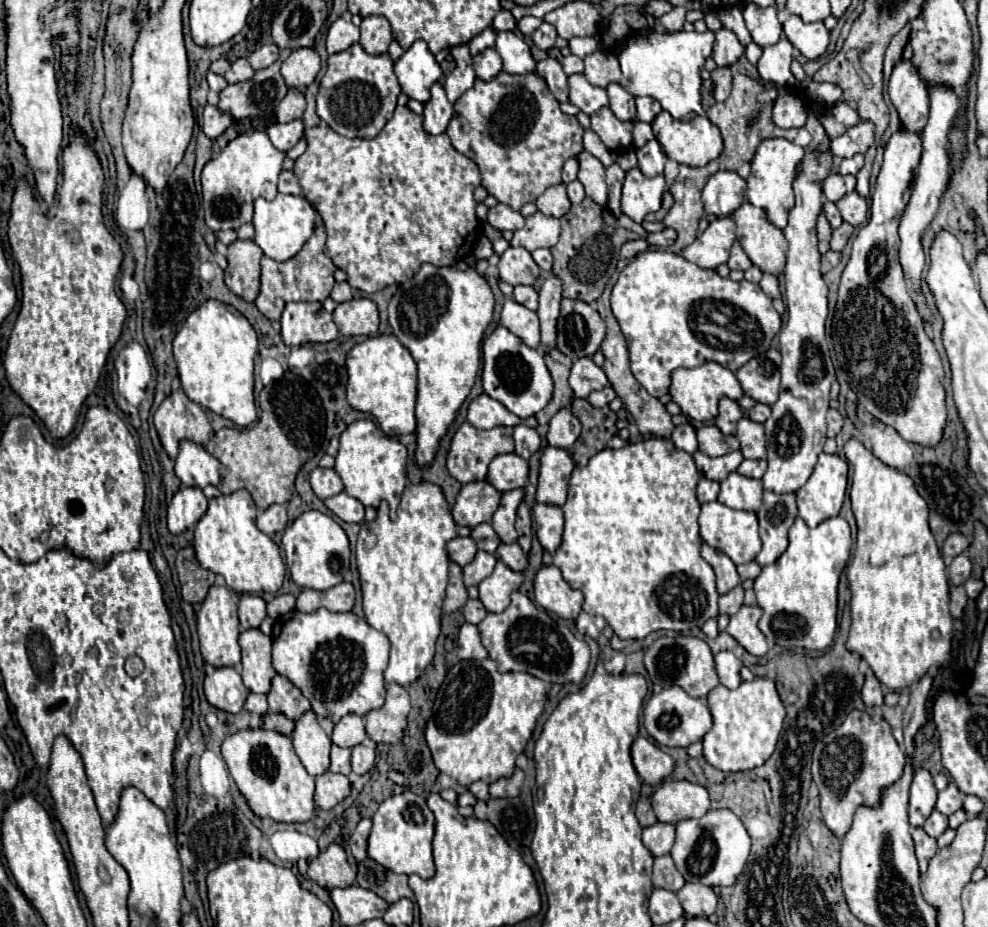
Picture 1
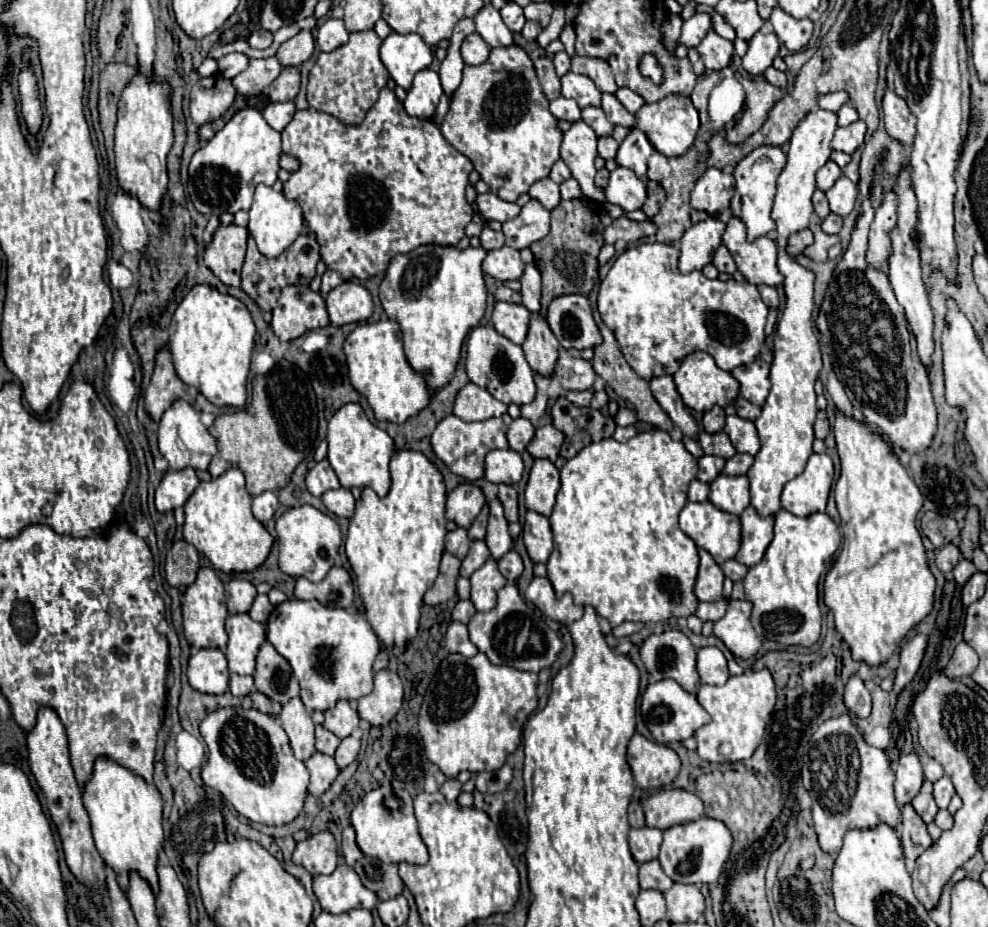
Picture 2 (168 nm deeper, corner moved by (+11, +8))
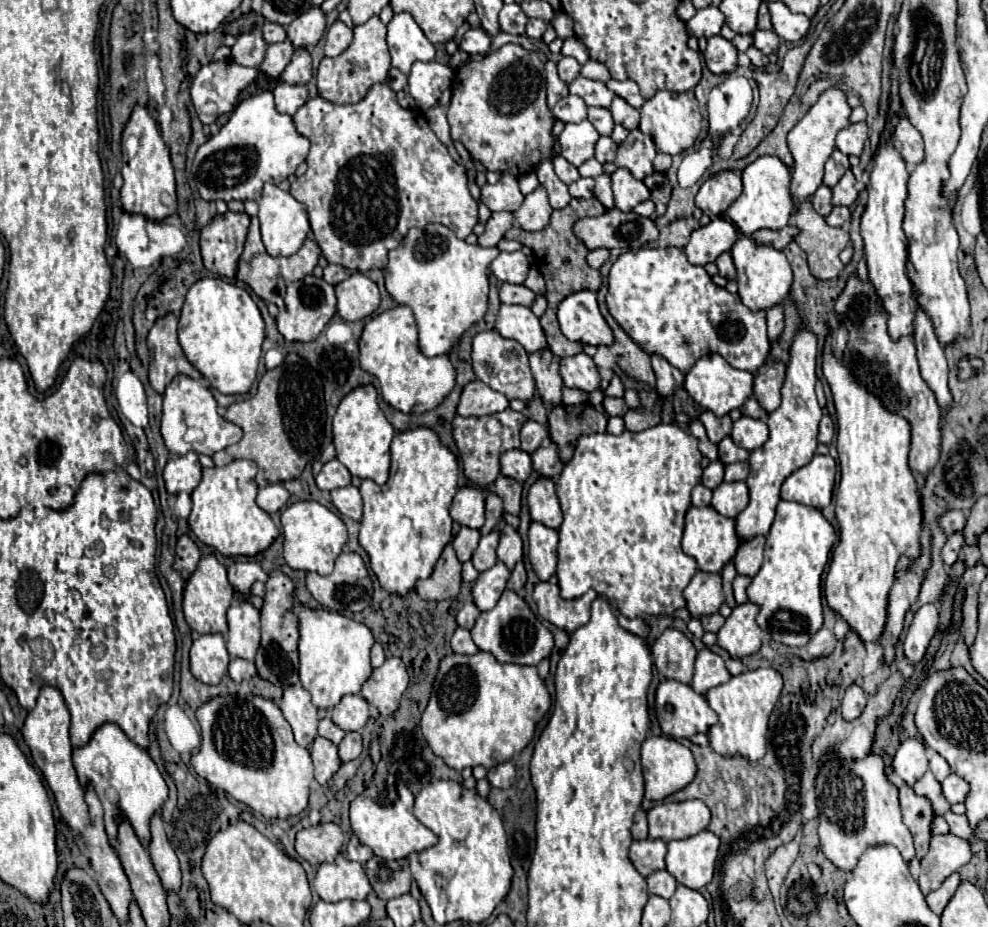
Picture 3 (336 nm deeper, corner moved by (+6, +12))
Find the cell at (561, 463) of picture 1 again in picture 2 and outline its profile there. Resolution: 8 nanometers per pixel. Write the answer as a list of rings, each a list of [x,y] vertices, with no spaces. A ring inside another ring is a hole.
[[[536,459],[530,469],[530,479],[526,485],[526,507],[530,511],[550,517],[556,493],[560,489],[560,473],[548,459]]]

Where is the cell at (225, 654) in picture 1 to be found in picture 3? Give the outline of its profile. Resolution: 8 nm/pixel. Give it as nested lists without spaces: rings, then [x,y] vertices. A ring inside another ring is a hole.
[[[205,555],[201,557],[195,573],[191,575],[191,579],[185,585],[185,593],[183,593],[183,613],[185,613],[185,621],[187,625],[197,631],[199,635],[209,635],[209,633],[219,633],[219,635],[227,635],[227,619],[225,613],[231,605],[233,599],[233,587],[227,581],[227,569],[217,561],[215,555]]]

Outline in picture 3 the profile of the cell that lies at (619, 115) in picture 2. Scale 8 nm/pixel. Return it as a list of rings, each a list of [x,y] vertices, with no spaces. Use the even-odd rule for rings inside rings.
[[[615,97],[609,109],[611,109],[611,113],[613,113],[615,123],[623,125],[627,131],[631,131],[631,129],[637,129],[637,127],[639,127],[639,111],[637,111],[635,107],[631,107],[625,99]]]

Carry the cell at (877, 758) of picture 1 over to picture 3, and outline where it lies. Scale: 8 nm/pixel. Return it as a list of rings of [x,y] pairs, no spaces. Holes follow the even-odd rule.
[[[829,749],[821,761],[815,793],[819,807],[821,849],[839,869],[851,871],[867,845],[891,843],[901,851],[905,861],[915,855],[913,835],[901,819],[897,785],[887,779],[881,755],[869,753],[863,759],[839,759],[837,749]]]

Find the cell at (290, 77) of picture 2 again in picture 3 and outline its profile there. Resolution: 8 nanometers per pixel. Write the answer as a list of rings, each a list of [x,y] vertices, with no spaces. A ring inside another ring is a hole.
[[[295,49],[291,63],[281,73],[279,81],[289,85],[305,85],[311,79],[311,55],[307,49]]]

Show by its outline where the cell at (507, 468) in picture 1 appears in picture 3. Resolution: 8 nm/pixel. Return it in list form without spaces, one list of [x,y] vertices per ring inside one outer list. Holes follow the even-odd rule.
[[[511,449],[501,455],[501,473],[515,481],[525,481],[531,473],[531,457],[521,449]]]

